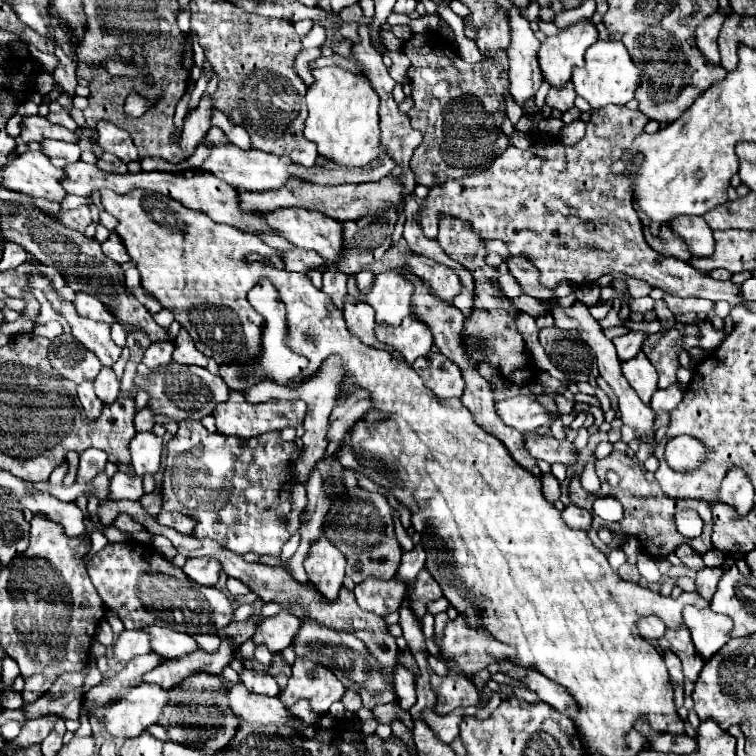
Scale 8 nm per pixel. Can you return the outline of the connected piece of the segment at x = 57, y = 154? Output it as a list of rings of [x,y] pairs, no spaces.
[[[42,140],[42,146],[44,146],[44,154],[58,168],[64,168],[70,162],[80,160],[78,144],[68,144],[68,142],[58,142],[58,140]]]

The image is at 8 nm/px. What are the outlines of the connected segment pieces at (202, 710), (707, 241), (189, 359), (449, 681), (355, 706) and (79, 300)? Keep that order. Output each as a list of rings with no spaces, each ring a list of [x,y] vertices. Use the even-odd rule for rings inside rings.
[[[200,672],[194,674],[186,680],[182,680],[182,684],[174,686],[168,690],[170,694],[170,702],[166,702],[168,708],[194,708],[194,716],[180,722],[184,726],[194,726],[194,728],[228,728],[230,732],[236,732],[240,728],[240,718],[230,710],[228,702],[226,702],[226,686],[222,686],[222,682],[226,682],[224,678]]]
[[[682,216],[682,218],[676,218],[672,222],[672,230],[686,240],[692,256],[706,258],[706,256],[714,254],[712,230],[710,230],[710,226],[706,224],[704,218],[700,218],[700,216]]]
[[[180,328],[180,334],[176,336],[176,350],[174,350],[174,362],[178,364],[186,364],[186,366],[202,366],[208,368],[212,372],[218,372],[218,364],[212,358],[206,358],[202,352],[198,352],[198,348],[194,346],[190,334]]]
[[[448,672],[446,676],[432,674],[430,686],[434,686],[434,694],[438,694],[436,714],[440,714],[440,716],[446,716],[456,708],[478,704],[476,688],[462,674],[456,674],[456,672]]]
[[[346,690],[346,692],[344,692],[342,704],[344,704],[346,710],[350,710],[350,712],[358,712],[358,710],[362,708],[362,700],[360,700],[360,696],[358,696],[354,690]]]
[[[78,292],[76,294],[76,300],[74,300],[74,306],[76,306],[76,312],[82,318],[90,318],[90,320],[96,320],[96,322],[106,322],[110,326],[116,322],[114,314],[98,300],[96,294]]]

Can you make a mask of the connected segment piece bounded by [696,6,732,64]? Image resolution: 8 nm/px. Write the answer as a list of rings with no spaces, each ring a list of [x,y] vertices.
[[[730,6],[726,10],[716,10],[714,14],[710,14],[698,28],[696,28],[696,44],[698,50],[712,62],[712,64],[720,64],[720,52],[718,52],[718,34],[722,28],[722,22],[726,20],[726,16],[730,14]]]

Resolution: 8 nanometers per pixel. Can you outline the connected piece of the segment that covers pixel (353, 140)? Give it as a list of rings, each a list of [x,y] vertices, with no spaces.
[[[338,66],[316,68],[316,82],[306,92],[308,118],[304,136],[318,146],[318,154],[346,168],[362,168],[376,160],[380,150],[378,104],[380,98],[364,76],[356,76]]]

